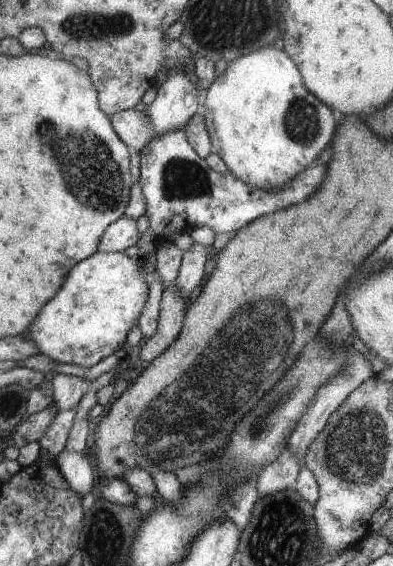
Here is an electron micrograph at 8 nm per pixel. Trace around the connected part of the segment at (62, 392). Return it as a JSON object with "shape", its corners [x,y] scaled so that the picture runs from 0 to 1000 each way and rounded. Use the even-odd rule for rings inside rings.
{"shape":[[[145,659],[130,671],[135,712],[145,723],[186,723],[198,701],[209,700],[221,689],[239,689],[247,680],[211,668],[183,663]]]}

